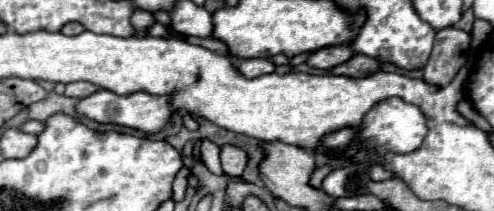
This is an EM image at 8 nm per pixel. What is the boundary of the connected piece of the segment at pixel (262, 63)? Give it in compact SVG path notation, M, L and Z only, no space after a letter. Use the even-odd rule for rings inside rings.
M248 58L248 60L240 60L238 70L246 76L246 78L256 78L262 74L270 74L276 70L274 62L268 58Z

